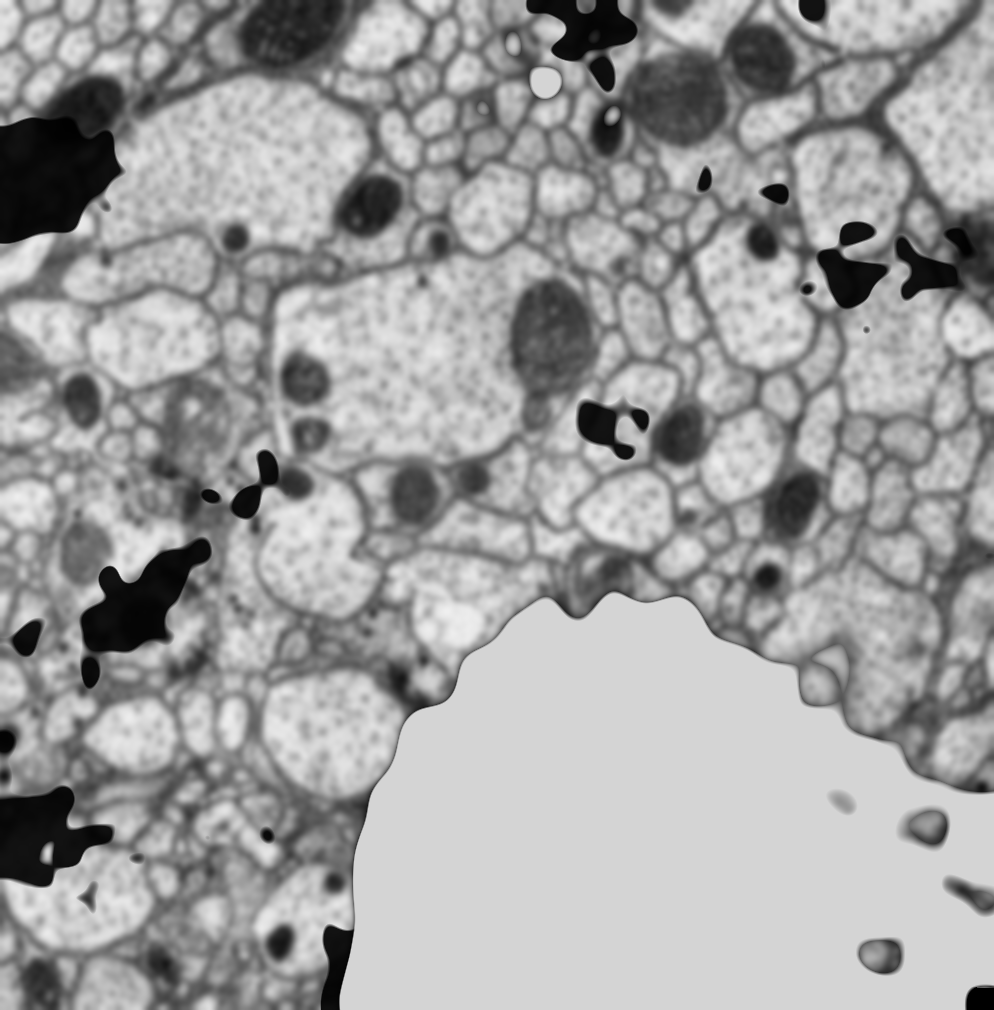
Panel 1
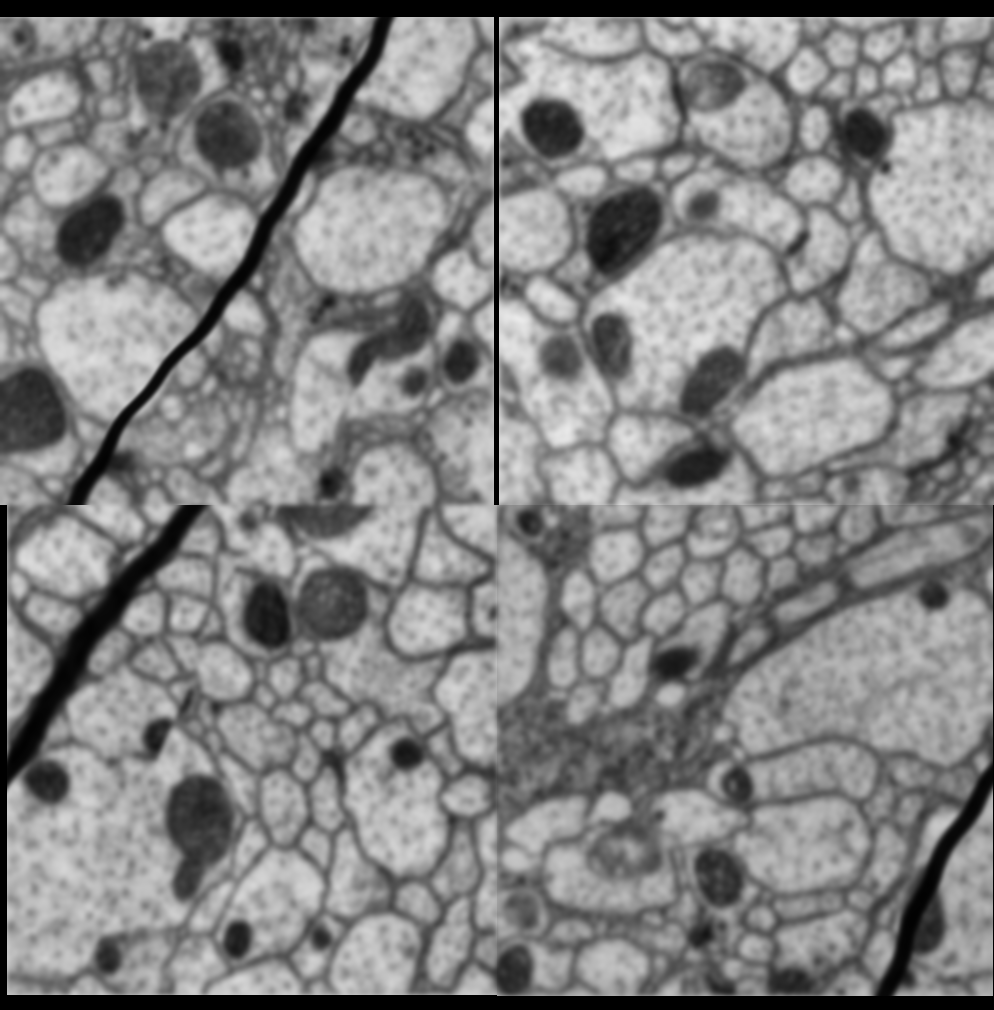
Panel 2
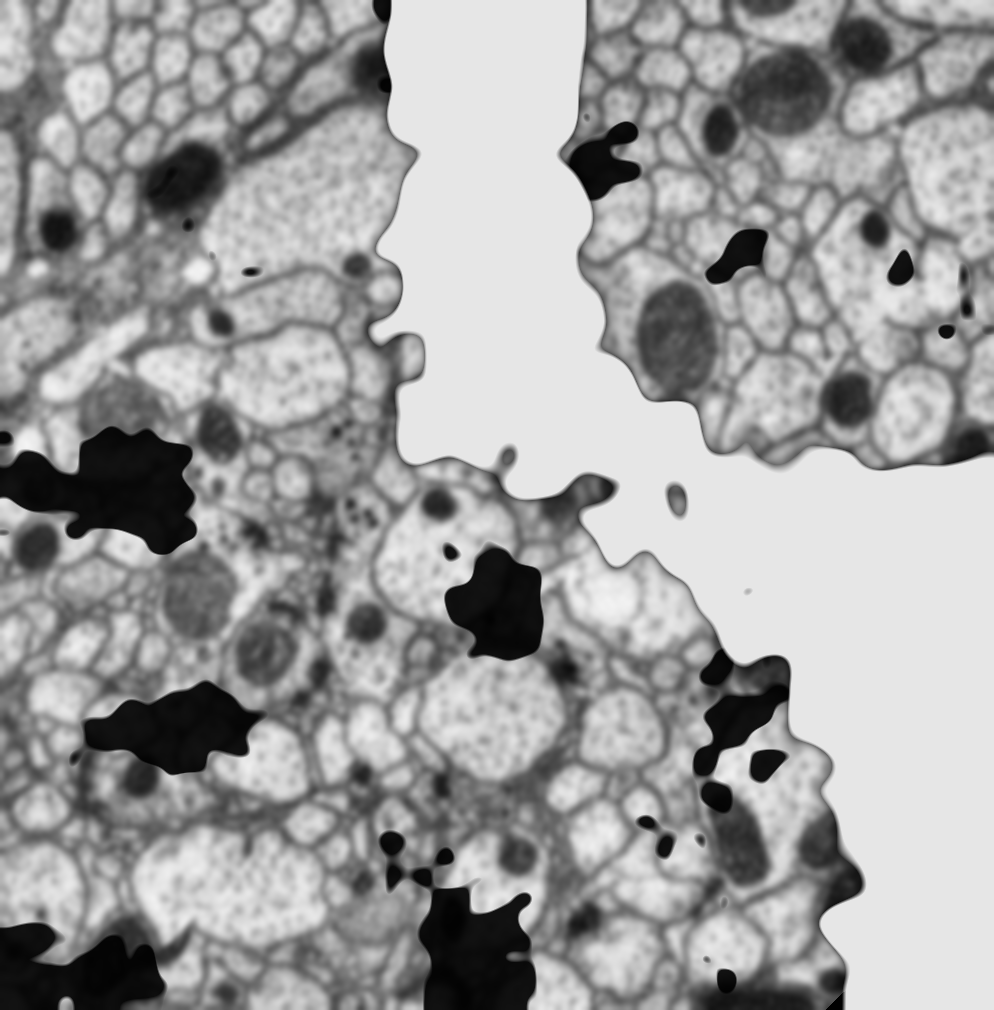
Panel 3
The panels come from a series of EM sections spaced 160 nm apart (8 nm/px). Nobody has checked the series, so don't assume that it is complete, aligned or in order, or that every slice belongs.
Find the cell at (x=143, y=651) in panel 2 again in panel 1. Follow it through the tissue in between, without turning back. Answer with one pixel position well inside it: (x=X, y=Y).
(x=529, y=149)

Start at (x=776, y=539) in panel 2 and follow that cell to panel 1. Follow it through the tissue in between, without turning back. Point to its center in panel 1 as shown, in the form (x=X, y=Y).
(x=151, y=9)

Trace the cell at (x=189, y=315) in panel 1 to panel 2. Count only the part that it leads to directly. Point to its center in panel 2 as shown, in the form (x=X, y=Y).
(x=794, y=848)

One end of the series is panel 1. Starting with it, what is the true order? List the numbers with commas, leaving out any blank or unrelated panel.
1, 3, 2

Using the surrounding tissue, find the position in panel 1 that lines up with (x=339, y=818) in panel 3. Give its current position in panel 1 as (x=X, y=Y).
(x=168, y=818)

